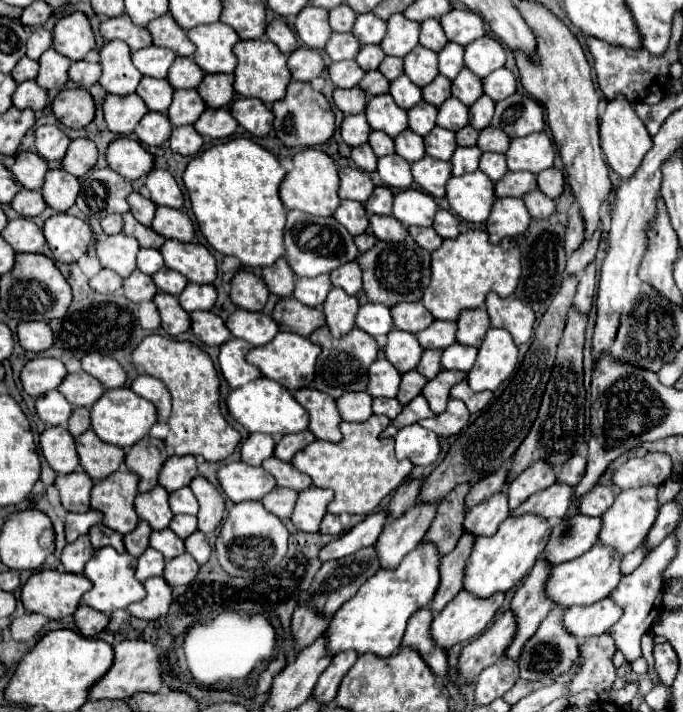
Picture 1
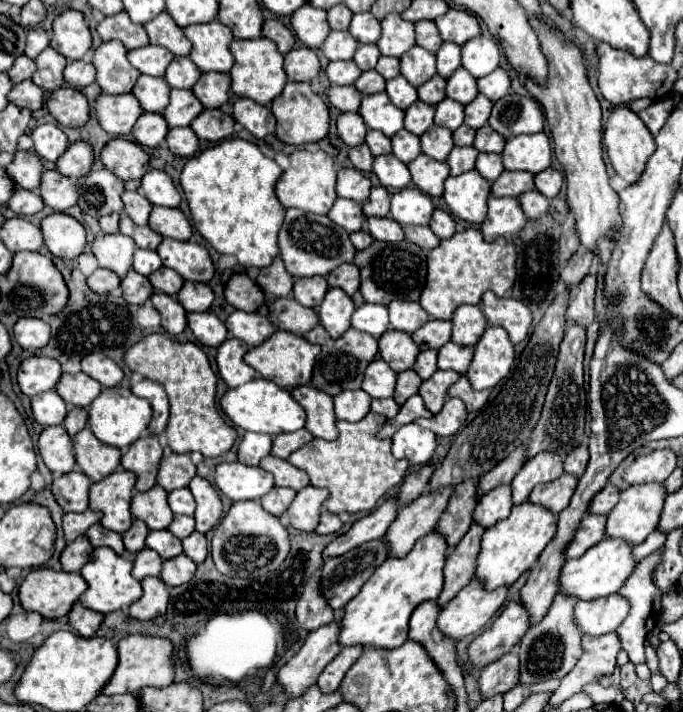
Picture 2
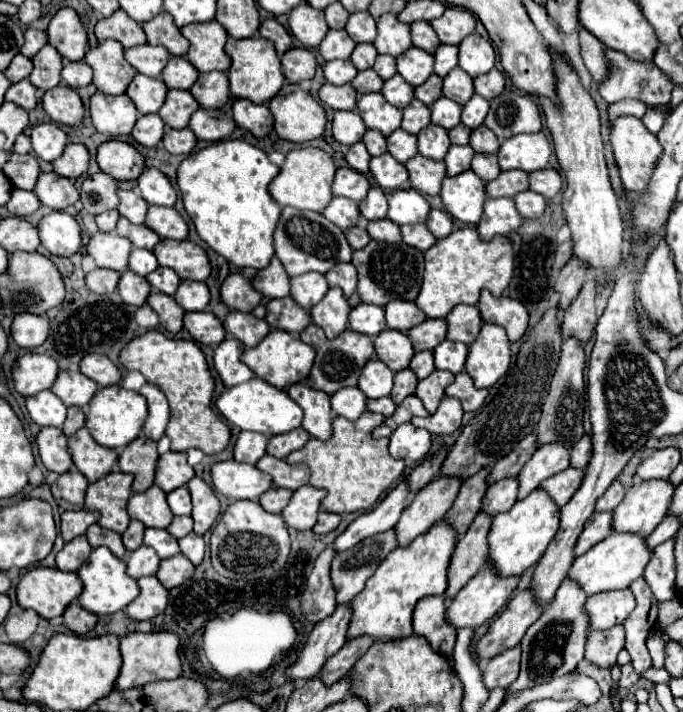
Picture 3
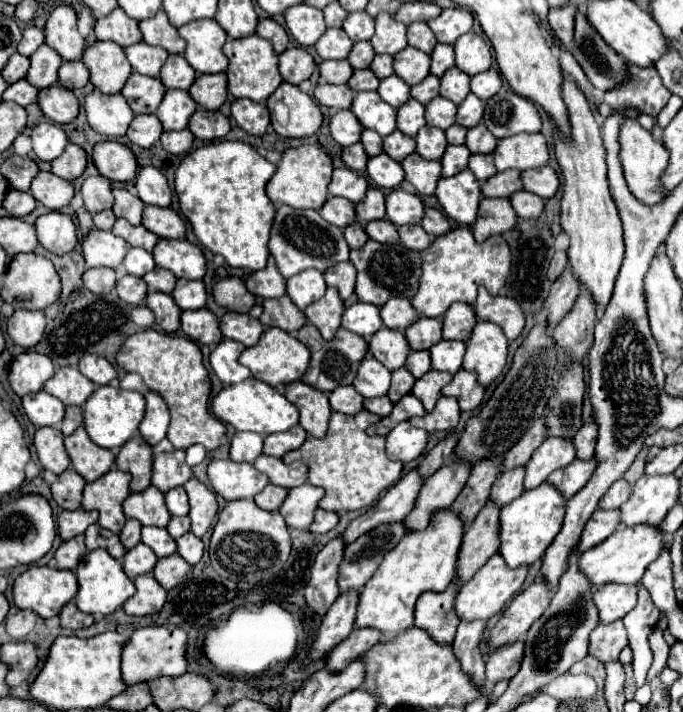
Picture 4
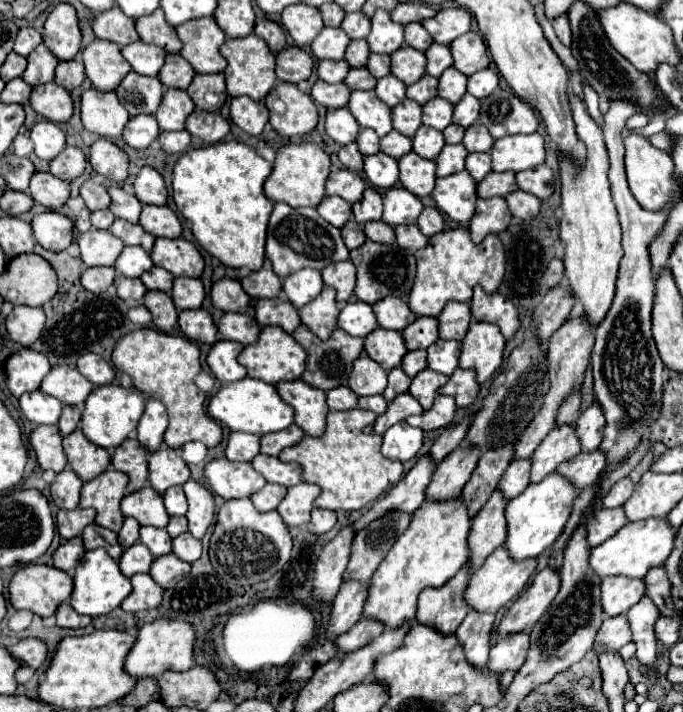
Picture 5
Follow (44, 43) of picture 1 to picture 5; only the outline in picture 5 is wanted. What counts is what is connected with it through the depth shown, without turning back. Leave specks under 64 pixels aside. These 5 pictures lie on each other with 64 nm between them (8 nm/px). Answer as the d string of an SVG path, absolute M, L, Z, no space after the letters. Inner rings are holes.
M24 26L18 30L18 34L14 38L14 52L20 56L28 56L40 42L42 42L42 36L34 28Z

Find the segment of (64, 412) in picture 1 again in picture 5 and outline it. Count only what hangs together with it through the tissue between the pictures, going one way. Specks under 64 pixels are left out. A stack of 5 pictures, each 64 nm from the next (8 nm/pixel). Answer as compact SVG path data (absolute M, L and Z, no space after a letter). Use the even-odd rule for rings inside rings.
M34 390L28 394L22 394L18 398L22 414L34 422L34 424L58 424L62 402L44 394L42 390Z

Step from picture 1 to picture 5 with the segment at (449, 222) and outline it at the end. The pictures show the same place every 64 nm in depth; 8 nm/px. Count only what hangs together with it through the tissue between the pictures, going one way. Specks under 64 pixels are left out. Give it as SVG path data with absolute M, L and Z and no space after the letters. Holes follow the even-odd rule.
M424 208L420 218L418 218L418 228L424 236L434 236L436 232L442 232L444 230L444 218L442 214L436 210L436 208Z

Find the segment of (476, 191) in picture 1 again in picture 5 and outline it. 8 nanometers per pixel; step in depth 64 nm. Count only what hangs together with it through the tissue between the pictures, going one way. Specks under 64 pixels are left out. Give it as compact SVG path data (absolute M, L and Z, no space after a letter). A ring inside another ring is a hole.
M462 170L452 176L436 178L436 188L432 198L440 212L444 212L454 222L466 224L474 216L476 202L476 182L472 176Z

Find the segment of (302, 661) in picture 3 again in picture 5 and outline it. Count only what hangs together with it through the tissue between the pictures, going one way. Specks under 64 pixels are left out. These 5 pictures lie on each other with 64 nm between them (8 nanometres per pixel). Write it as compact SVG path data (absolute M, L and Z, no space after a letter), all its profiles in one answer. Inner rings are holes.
M344 580L334 598L328 636L336 638L342 632L346 632L352 624L356 624L356 620L362 618L366 600L368 600L368 584L362 584L360 580Z

